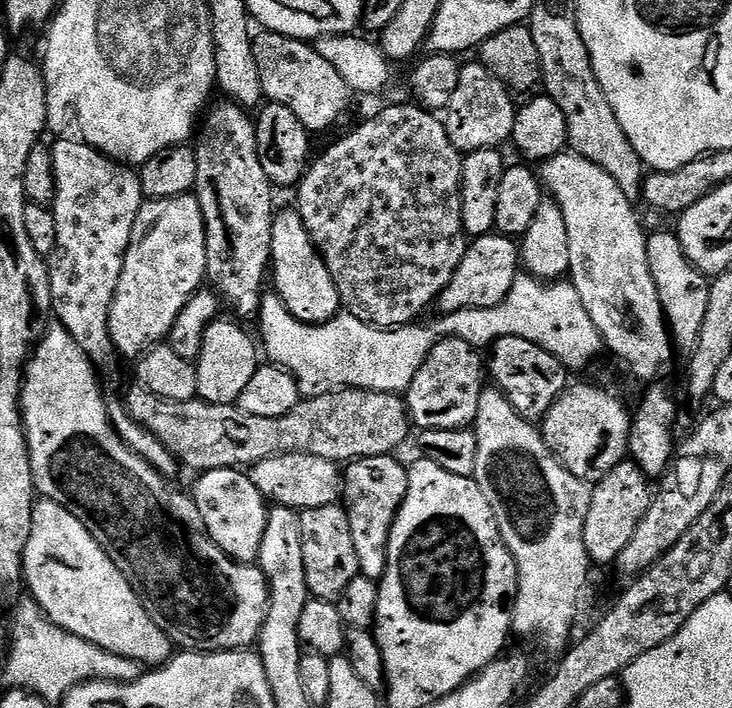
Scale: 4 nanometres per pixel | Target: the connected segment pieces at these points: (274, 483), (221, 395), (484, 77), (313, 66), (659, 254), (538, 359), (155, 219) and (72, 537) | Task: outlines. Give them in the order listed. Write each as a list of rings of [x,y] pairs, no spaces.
[[[278,454],[251,465],[254,486],[264,499],[281,508],[317,508],[337,503],[342,496],[342,468],[337,461],[318,458],[314,454]]]
[[[217,318],[204,329],[200,359],[195,361],[199,399],[211,404],[236,404],[258,367],[258,344],[228,320]]]
[[[479,62],[465,63],[460,70],[458,90],[454,98],[450,98],[450,106],[446,110],[444,128],[448,132],[450,142],[462,154],[486,150],[499,149],[500,144],[508,144],[512,138],[514,122],[518,111],[517,105],[512,105],[513,93],[490,70],[486,70]]]
[[[264,30],[261,33],[261,36],[259,33],[255,37],[254,58],[258,58],[265,97],[273,104],[281,104],[294,110],[294,114],[298,114],[298,122],[302,122],[302,126],[306,126],[309,133],[317,134],[316,132],[324,132],[327,128],[334,127],[343,118],[348,103],[354,99],[352,89],[346,86],[346,82],[342,82],[342,74],[338,74],[338,70],[334,70],[334,66],[330,66],[330,62],[326,62],[326,58],[322,58],[322,54],[318,54],[311,43],[277,32]]]
[[[675,231],[656,232],[646,242],[646,262],[650,262],[650,274],[658,290],[658,302],[662,302],[664,320],[672,334],[677,353],[691,354],[698,346],[698,333],[706,318],[706,305],[710,303],[710,280],[686,258],[682,242]]]
[[[503,336],[490,346],[492,352],[486,356],[486,372],[491,383],[514,406],[514,410],[522,418],[533,422],[543,421],[544,415],[554,406],[554,402],[569,387],[569,369],[554,354],[542,350],[534,342],[526,342],[526,338]]]
[[[194,194],[187,196],[175,196],[174,198],[162,198],[161,200],[145,199],[144,205],[138,210],[138,218],[134,222],[134,230],[130,238],[130,246],[126,250],[126,262],[122,266],[122,278],[118,278],[118,290],[114,294],[114,302],[110,308],[110,338],[114,342],[117,353],[121,357],[132,356],[131,358],[139,358],[148,351],[149,348],[156,347],[167,337],[172,331],[174,322],[178,318],[178,314],[190,302],[190,298],[195,292],[201,291],[202,285],[205,283],[208,275],[208,259],[206,258],[206,222],[202,214],[202,206],[200,199]]]
[[[37,499],[30,542],[26,542],[24,551],[22,580],[32,591],[31,599],[62,630],[141,666],[163,666],[172,659],[172,639],[158,630],[133,590],[132,581],[114,566],[90,530],[58,502]]]

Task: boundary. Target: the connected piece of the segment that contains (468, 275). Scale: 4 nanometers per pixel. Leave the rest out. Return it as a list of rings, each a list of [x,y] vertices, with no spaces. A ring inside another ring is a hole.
[[[489,234],[477,236],[469,243],[450,286],[442,290],[438,301],[441,313],[447,314],[471,308],[493,308],[498,306],[510,294],[518,273],[521,271],[520,250],[517,241],[510,236]]]

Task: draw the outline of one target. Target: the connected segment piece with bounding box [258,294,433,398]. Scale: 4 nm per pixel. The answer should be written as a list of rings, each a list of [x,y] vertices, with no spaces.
[[[275,294],[261,299],[259,320],[263,355],[265,352],[271,363],[291,372],[304,398],[337,392],[340,388],[403,393],[406,382],[422,370],[420,336],[428,341],[433,339],[430,329],[420,332],[419,323],[405,324],[403,328],[376,328],[347,314],[338,314],[325,324],[307,324],[294,318]]]

